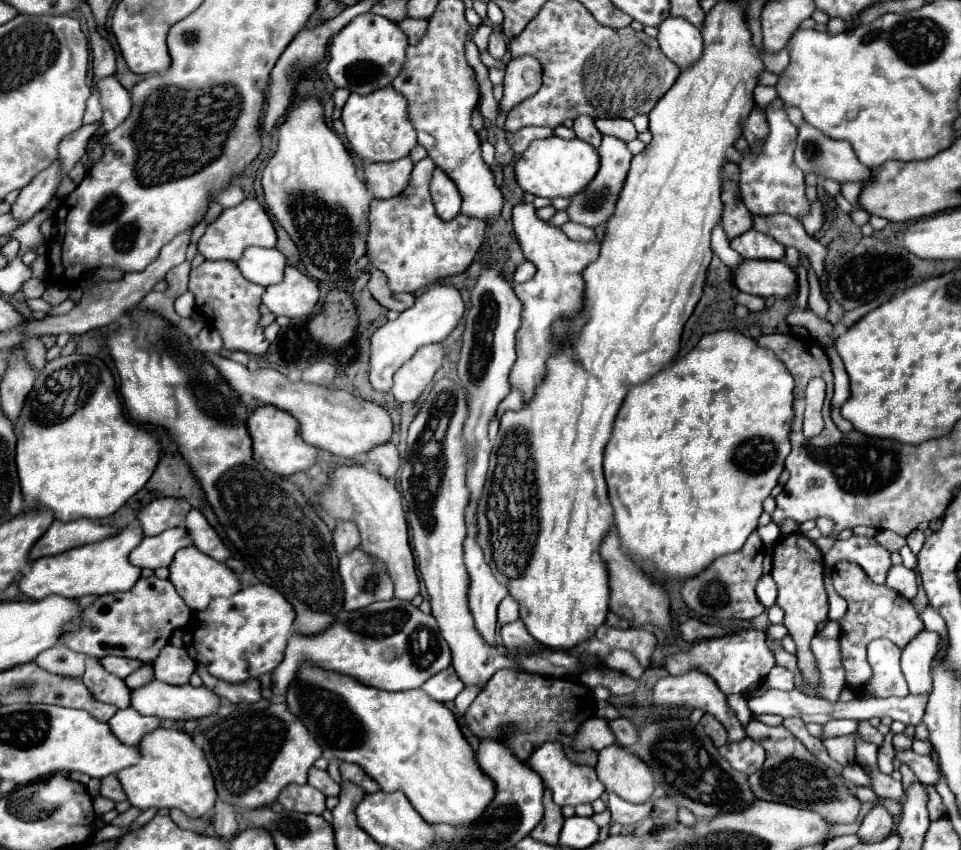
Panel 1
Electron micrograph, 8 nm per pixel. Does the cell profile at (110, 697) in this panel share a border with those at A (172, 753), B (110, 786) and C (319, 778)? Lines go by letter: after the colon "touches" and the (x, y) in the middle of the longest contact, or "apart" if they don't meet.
A: apart
B: apart
C: apart

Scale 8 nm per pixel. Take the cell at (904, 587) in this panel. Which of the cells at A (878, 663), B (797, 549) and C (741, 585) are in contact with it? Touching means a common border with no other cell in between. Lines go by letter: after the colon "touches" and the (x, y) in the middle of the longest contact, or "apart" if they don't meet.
A: apart
B: apart
C: apart

